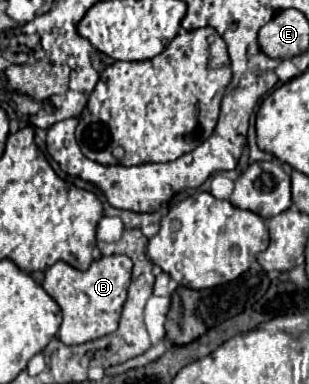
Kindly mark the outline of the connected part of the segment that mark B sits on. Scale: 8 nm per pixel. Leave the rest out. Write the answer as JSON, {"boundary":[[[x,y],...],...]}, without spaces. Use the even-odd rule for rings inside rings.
{"boundary":[[[126,255],[100,257],[86,271],[74,269],[64,261],[58,261],[52,267],[48,267],[42,287],[60,305],[64,317],[58,331],[58,339],[66,345],[80,345],[114,333],[118,329],[118,319],[128,295],[130,273],[132,259]]]}

